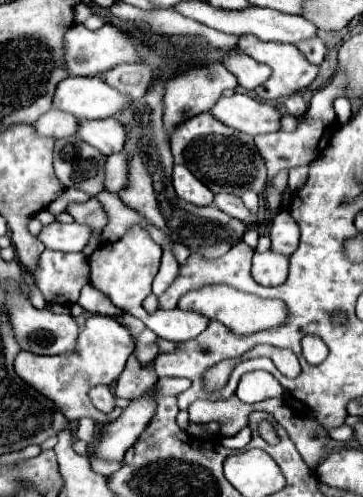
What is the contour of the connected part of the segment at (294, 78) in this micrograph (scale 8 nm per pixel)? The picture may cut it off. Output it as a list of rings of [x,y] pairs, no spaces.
[[[247,34],[247,36],[243,36],[243,38],[239,40],[239,50],[243,50],[247,56],[255,58],[255,60],[261,62],[261,64],[267,64],[267,66],[273,70],[271,78],[255,90],[257,96],[261,96],[261,98],[265,98],[265,100],[277,100],[277,98],[291,96],[291,94],[295,94],[295,92],[301,92],[303,88],[307,88],[307,86],[315,80],[315,76],[317,76],[317,72],[319,72],[319,66],[311,64],[311,62],[303,56],[303,52],[299,52],[293,44],[263,42],[263,40],[259,40],[259,38]]]

